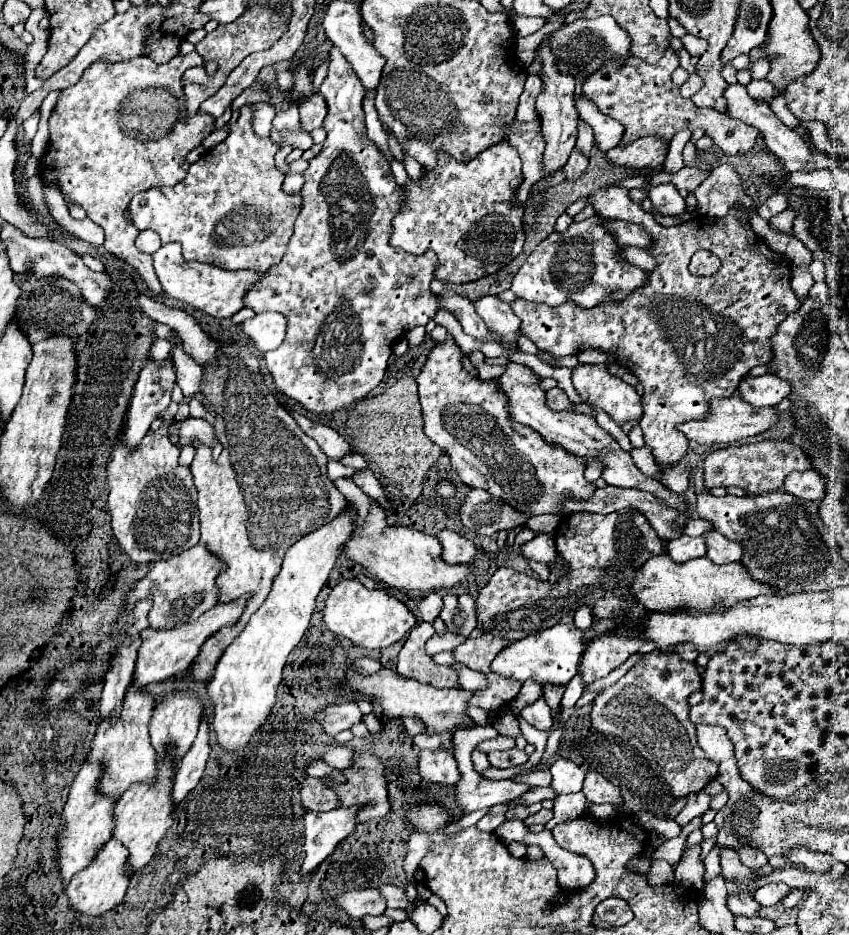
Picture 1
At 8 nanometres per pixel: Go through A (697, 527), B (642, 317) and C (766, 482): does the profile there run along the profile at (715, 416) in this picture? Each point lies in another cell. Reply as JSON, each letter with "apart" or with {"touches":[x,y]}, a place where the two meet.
{"A":"apart","B":{"touches":[700,419]},"C":{"touches":[730,444]}}

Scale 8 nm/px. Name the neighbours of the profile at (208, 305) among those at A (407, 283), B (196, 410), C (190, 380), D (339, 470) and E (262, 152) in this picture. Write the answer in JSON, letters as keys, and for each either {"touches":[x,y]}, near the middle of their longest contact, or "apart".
{"A":{"touches":[252,288]},"B":"apart","C":"apart","D":"apart","E":{"touches":[210,263]}}

